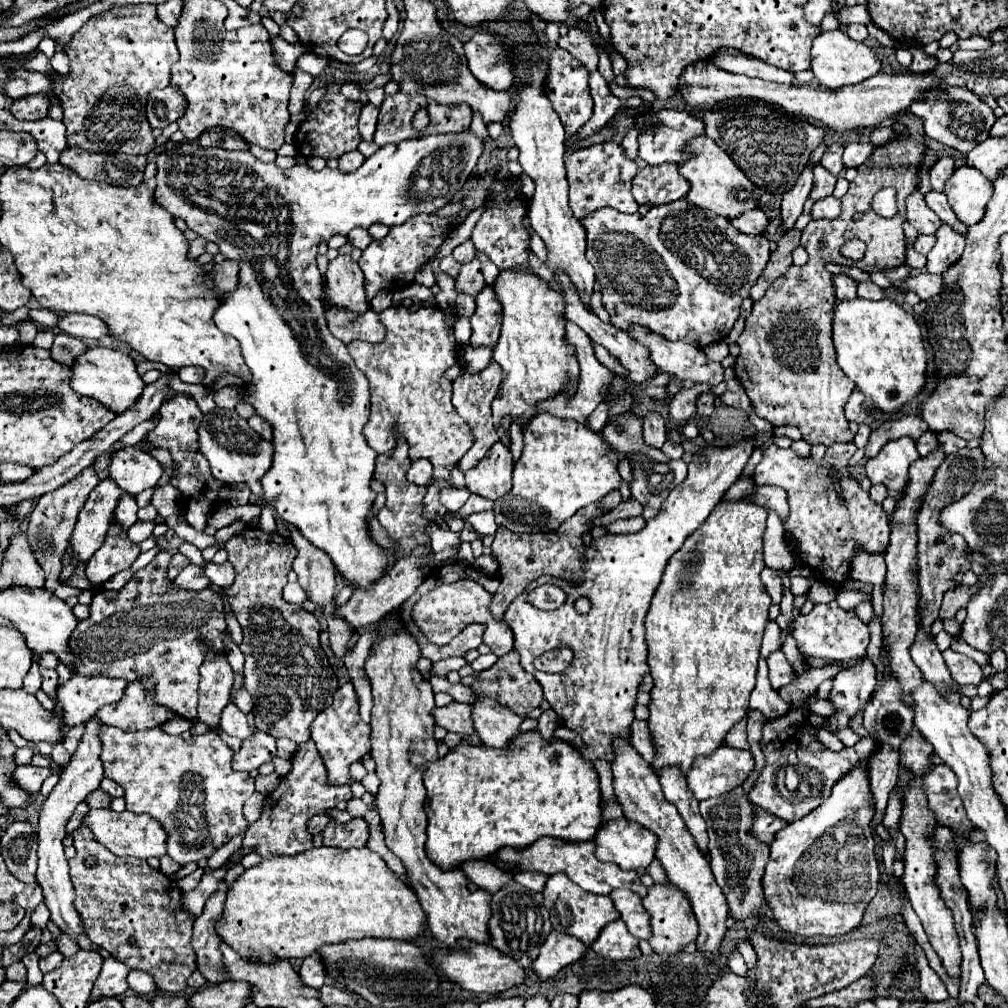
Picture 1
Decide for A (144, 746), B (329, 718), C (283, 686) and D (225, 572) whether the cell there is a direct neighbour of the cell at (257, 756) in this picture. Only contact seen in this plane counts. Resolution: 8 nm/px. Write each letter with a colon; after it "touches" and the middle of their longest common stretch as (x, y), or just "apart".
A: touches (234, 769)
B: apart
C: touches (260, 729)
D: apart

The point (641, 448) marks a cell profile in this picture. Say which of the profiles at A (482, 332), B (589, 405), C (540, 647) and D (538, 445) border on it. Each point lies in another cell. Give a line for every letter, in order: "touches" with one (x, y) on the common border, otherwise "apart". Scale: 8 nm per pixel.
A: apart
B: apart
C: touches (675, 488)
D: touches (609, 446)

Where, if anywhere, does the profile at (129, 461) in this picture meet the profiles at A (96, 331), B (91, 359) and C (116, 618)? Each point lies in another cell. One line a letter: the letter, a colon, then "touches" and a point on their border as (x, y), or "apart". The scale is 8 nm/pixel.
A: apart
B: apart
C: apart

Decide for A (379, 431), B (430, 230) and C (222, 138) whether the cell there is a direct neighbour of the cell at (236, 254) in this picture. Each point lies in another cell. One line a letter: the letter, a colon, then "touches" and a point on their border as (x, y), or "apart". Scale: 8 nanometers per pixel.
A: touches (369, 399)
B: touches (412, 216)
C: touches (220, 147)

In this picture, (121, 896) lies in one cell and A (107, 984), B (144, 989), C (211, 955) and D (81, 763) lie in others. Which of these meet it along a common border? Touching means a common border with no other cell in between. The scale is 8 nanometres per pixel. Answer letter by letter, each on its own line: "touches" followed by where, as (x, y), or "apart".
A: touches (122, 961)
B: touches (150, 974)
C: touches (192, 945)
D: touches (75, 898)

